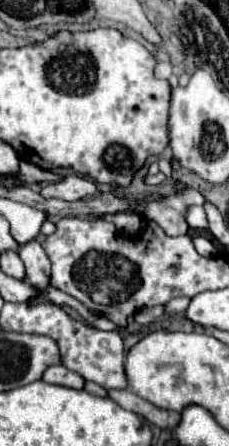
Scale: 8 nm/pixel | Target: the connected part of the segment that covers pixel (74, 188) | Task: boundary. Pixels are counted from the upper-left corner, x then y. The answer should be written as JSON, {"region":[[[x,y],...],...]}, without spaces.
{"region":[[[69,175],[65,177],[65,181],[61,183],[51,183],[47,187],[43,187],[41,195],[43,197],[57,197],[57,199],[63,199],[63,201],[79,201],[91,193],[95,193],[97,187],[93,181],[89,179],[83,179],[83,177],[77,177],[77,175]]]}

